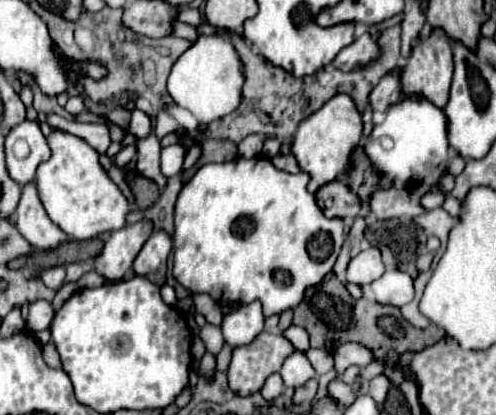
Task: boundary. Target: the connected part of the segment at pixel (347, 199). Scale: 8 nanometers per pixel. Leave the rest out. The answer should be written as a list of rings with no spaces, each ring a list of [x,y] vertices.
[[[347,178],[329,182],[317,190],[317,204],[327,218],[347,218],[357,216],[361,210],[361,200],[351,192]]]

